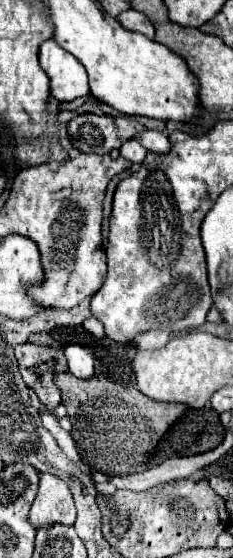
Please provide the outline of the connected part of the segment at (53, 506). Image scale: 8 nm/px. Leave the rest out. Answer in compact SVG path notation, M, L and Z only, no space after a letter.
M41 472L39 476L39 492L29 512L29 522L35 528L61 522L61 524L73 524L75 522L75 504L73 494L63 482L63 478L55 474Z

